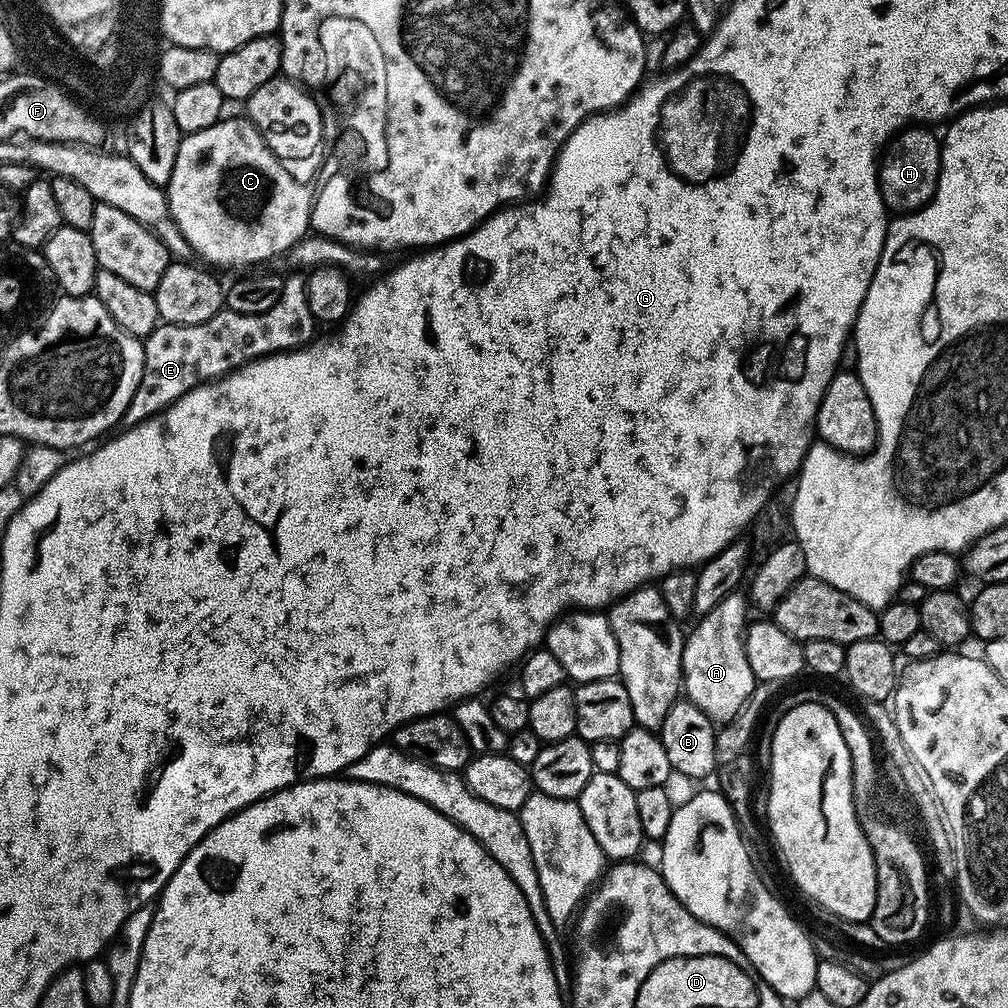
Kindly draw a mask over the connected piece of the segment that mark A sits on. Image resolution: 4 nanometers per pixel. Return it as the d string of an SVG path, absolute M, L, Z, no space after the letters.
M739 591L730 593L714 610L703 613L699 617L700 624L696 624L687 633L682 650L682 681L683 695L691 704L698 706L714 722L727 722L732 720L747 705L748 699L754 694L758 683L754 670L750 670L750 658L746 654L744 638L746 629L750 623L748 617L748 608L750 609L750 600L747 595Z

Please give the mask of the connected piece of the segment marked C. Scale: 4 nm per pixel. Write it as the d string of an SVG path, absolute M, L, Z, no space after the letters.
M243 115L222 118L214 126L210 126L206 130L198 130L197 132L189 132L181 139L178 146L178 158L174 158L174 174L170 174L170 182L166 186L168 194L168 205L170 206L170 214L174 218L174 222L178 226L178 230L182 230L182 238L186 238L186 242L191 246L193 253L198 257L201 256L209 265L221 264L224 268L240 268L243 264L260 264L263 260L272 260L275 256L287 253L296 247L301 240L305 239L308 223L312 220L312 212L314 213L314 200L288 200L288 190L292 188L288 184L288 176L280 169L280 165L273 160L274 153L266 146L266 142L262 138L262 134L252 124L252 121Z

